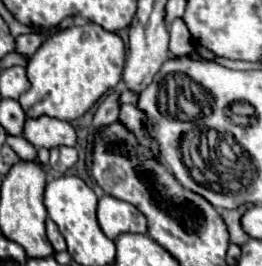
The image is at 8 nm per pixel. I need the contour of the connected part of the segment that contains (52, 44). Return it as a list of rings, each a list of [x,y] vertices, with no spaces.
[[[96,23],[68,27],[50,35],[36,55],[28,59],[26,73],[30,89],[20,95],[18,103],[30,119],[38,119],[40,115],[48,115],[60,121],[80,119],[108,89],[120,83],[120,63],[124,63],[124,59],[124,43],[116,33],[104,31]]]

